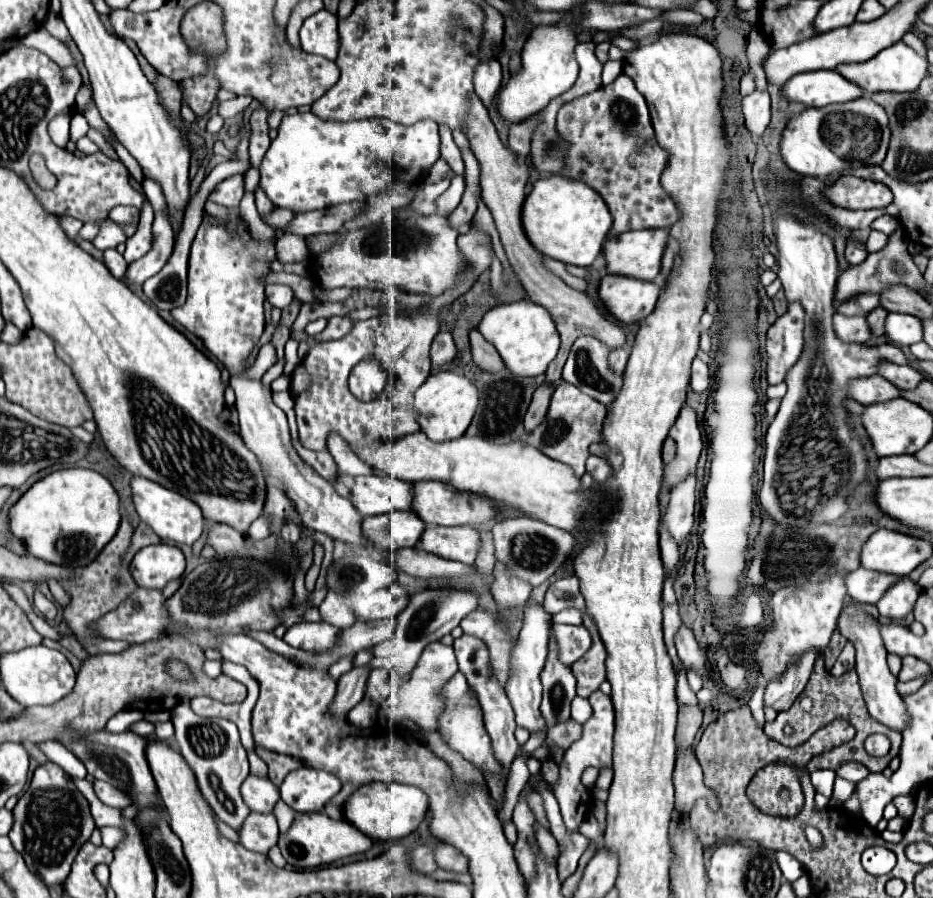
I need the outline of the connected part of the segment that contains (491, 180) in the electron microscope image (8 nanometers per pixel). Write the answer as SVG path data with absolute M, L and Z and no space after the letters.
M476 94L470 96L470 118L466 120L464 134L468 136L468 140L472 144L472 152L480 162L480 168L482 168L482 176L480 176L482 202L490 208L490 212L494 216L494 224L496 224L496 230L500 234L506 256L508 256L512 268L516 270L522 286L526 288L530 300L538 302L540 306L544 306L552 314L556 330L560 332L560 338L562 338L560 352L550 362L550 366L546 370L546 382L558 384L562 380L562 366L564 366L564 362L568 358L568 352L570 352L570 348L572 348L572 344L578 336L590 334L590 336L606 342L610 348L622 346L626 336L624 336L620 324L616 324L612 318L604 316L596 308L592 298L588 298L584 292L572 290L564 280L560 280L558 276L554 276L552 272L548 272L544 268L542 254L530 244L530 240L526 238L524 230L522 230L522 222L520 222L522 204L524 204L524 198L526 198L524 186L530 178L530 166L524 160L520 160L510 148L502 146L502 142L496 134L496 128L494 128L492 120L488 118L488 110L484 108L484 104L480 102L480 98Z

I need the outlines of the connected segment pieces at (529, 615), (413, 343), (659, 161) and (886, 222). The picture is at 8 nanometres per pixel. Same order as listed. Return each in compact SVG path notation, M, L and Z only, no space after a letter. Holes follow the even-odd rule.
M530 604L526 614L524 614L524 624L522 630L518 634L518 644L512 652L512 676L510 682L506 684L506 694L508 700L516 712L516 724L526 728L530 734L534 732L542 732L546 728L546 722L542 720L540 714L540 698L542 698L542 684L540 684L540 672L546 660L546 652L548 652L548 630L552 624L552 616L536 606Z
M476 222L470 224L470 230L458 238L458 248L466 256L466 262L472 266L472 278L460 282L454 290L448 290L444 296L432 298L432 304L426 306L422 314L416 316L374 316L368 320L358 320L346 336L332 342L312 344L306 358L294 368L290 376L290 394L296 410L296 422L300 440L310 450L328 450L326 440L330 432L338 432L348 446L354 450L374 442L394 442L406 434L414 434L420 426L412 416L414 392L430 376L430 344L438 332L440 320L438 312L444 306L450 306L456 298L466 294L472 284L488 270L492 262L492 242L488 232L478 228ZM374 358L388 372L388 382L382 394L376 400L362 402L348 390L350 370L362 362Z
M620 74L612 84L602 86L594 94L582 96L576 102L566 104L558 112L556 128L558 128L560 138L566 140L568 144L566 156L564 156L566 166L562 168L562 176L588 184L592 190L596 190L604 198L614 218L614 226L610 234L628 232L632 228L652 228L652 226L670 228L676 222L678 208L660 186L660 174L668 162L668 154L656 142L646 100L636 90L630 76Z
M880 216L880 218L876 218L874 222L872 222L872 230L880 230L880 232L884 232L884 234L892 234L894 230L896 230L896 226L898 226L898 220L894 218L894 216Z

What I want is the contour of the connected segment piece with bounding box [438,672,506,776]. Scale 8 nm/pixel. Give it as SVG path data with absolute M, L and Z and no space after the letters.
M456 672L454 678L442 688L442 694L446 698L446 708L442 712L442 718L440 718L440 734L442 738L446 740L446 744L460 752L466 760L470 760L476 768L480 770L490 770L490 772L500 772L502 776L504 770L502 766L498 764L498 760L494 758L492 754L492 746L490 746L490 738L486 734L486 728L484 728L484 722L482 722L482 710L478 706L478 702L474 698L468 696L468 684L466 684L466 676L462 672Z

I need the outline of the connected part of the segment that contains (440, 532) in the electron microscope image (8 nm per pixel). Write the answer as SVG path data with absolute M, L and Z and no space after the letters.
M426 526L416 550L436 554L446 560L474 564L480 534L472 526Z

